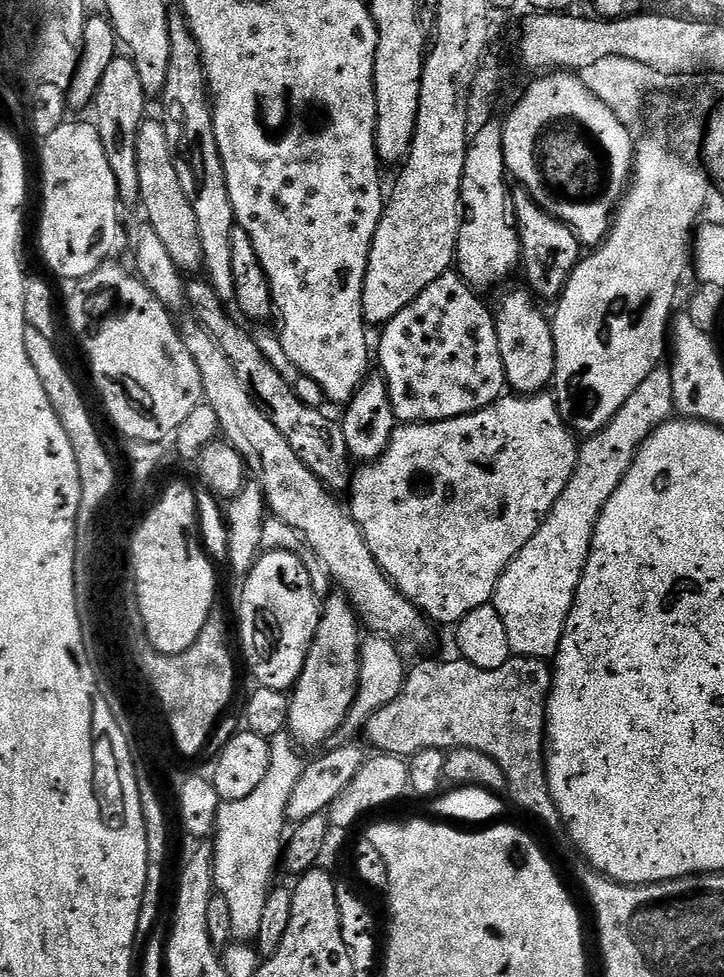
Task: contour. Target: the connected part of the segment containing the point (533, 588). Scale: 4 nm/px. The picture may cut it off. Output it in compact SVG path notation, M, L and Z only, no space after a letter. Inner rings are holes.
M661 366L626 398L626 406L618 410L601 432L579 445L580 457L570 482L566 482L566 490L558 494L558 502L554 502L534 538L530 538L510 566L506 566L492 596L491 605L498 610L502 626L506 626L506 638L510 638L512 656L547 661L555 657L576 597L576 587L592 549L598 518L606 502L610 502L610 494L618 490L622 478L630 470L644 439L655 428L673 419L675 406L672 373Z

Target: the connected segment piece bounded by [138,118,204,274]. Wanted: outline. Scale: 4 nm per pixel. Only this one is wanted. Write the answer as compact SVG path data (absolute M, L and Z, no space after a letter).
M145 119L138 130L138 180L138 200L144 206L143 219L154 226L154 234L158 234L159 240L166 245L166 251L170 253L170 258L174 258L181 272L199 273L204 267L204 254L202 234L198 234L198 218L194 214L194 206L190 206L190 198L186 198L186 190L182 190L178 170L174 170L170 142L159 119Z

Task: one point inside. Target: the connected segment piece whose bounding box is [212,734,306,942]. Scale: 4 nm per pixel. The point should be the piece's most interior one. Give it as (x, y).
(249, 834)

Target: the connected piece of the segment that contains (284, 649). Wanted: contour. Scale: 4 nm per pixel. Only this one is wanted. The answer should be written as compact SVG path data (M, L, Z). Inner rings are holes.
M265 551L242 584L240 638L246 662L257 680L255 683L261 688L291 693L300 681L322 609L308 570L294 553Z

